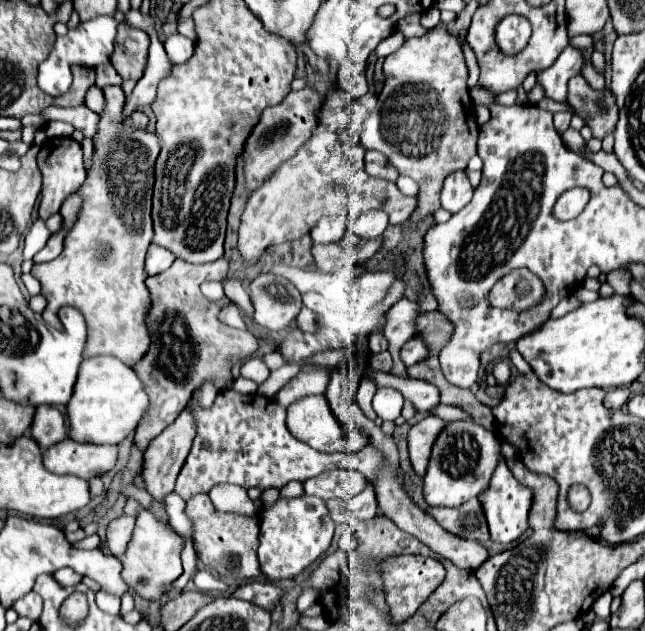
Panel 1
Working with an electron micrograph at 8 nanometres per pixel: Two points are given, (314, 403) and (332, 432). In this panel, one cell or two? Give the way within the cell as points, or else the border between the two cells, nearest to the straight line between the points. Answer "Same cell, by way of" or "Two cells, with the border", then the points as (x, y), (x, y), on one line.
Same cell, by way of (325, 418)

